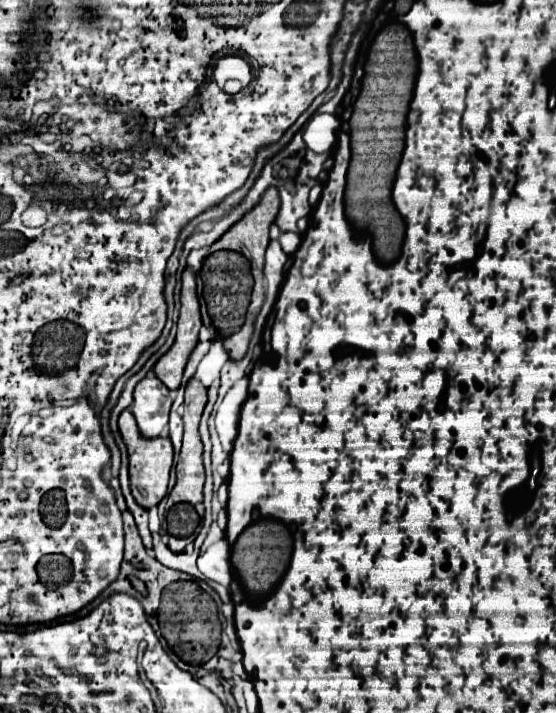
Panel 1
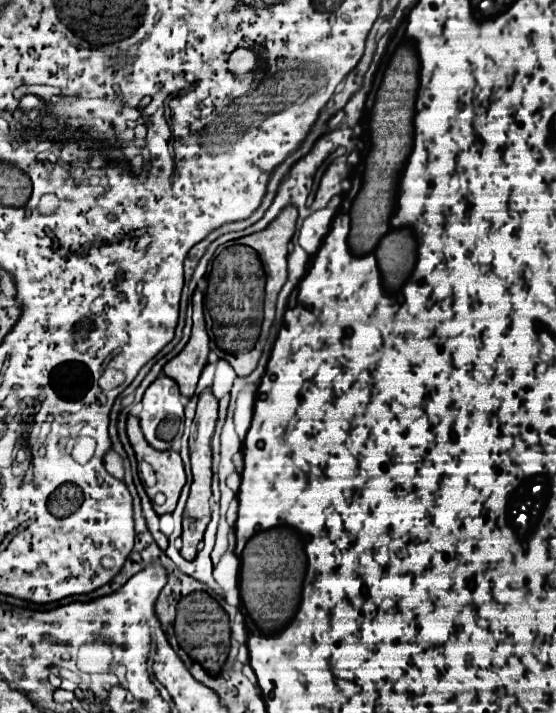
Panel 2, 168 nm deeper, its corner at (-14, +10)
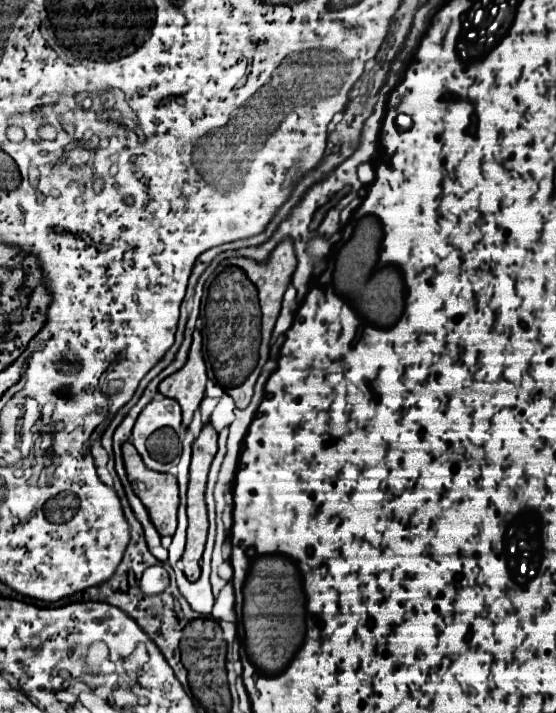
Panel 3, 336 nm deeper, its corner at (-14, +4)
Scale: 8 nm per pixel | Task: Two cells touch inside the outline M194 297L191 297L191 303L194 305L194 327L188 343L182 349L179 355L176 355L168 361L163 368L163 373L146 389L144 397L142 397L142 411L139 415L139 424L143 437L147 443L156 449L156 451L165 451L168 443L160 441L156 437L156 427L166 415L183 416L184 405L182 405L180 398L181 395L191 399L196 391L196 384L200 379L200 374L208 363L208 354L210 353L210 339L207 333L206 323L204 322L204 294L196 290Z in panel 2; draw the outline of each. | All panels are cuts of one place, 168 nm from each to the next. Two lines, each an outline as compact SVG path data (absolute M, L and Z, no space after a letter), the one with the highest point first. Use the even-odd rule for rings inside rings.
M196 290L191 303L194 305L194 327L188 343L179 355L168 361L163 368L163 374L179 387L182 396L191 399L196 391L200 374L208 363L210 339L204 322L204 294Z
M163 373L146 389L142 397L142 411L139 424L143 437L156 451L165 451L168 443L156 437L156 427L166 415L183 416L184 405L180 398L179 387L173 379Z

